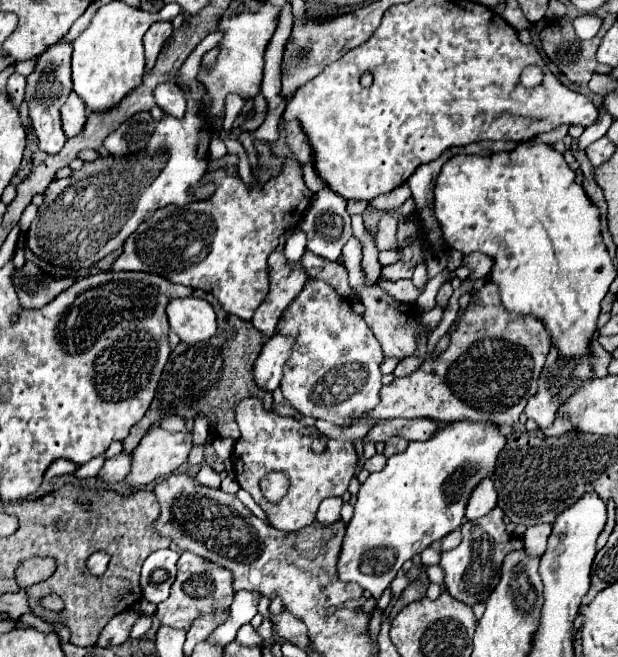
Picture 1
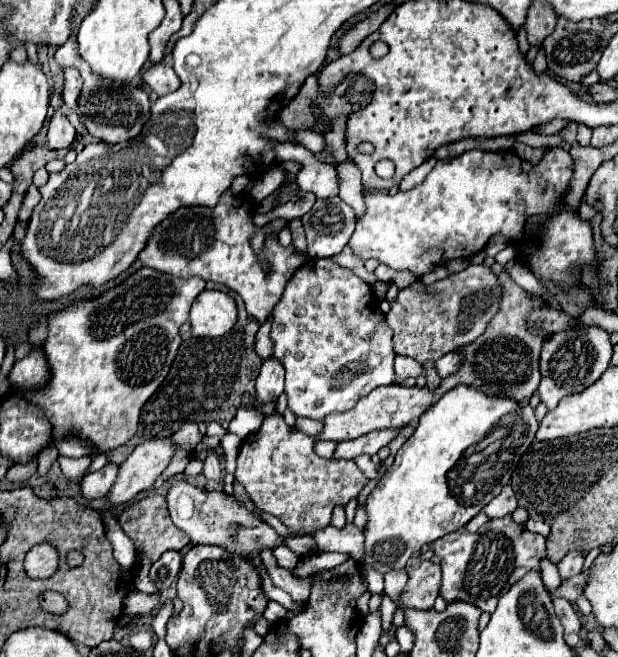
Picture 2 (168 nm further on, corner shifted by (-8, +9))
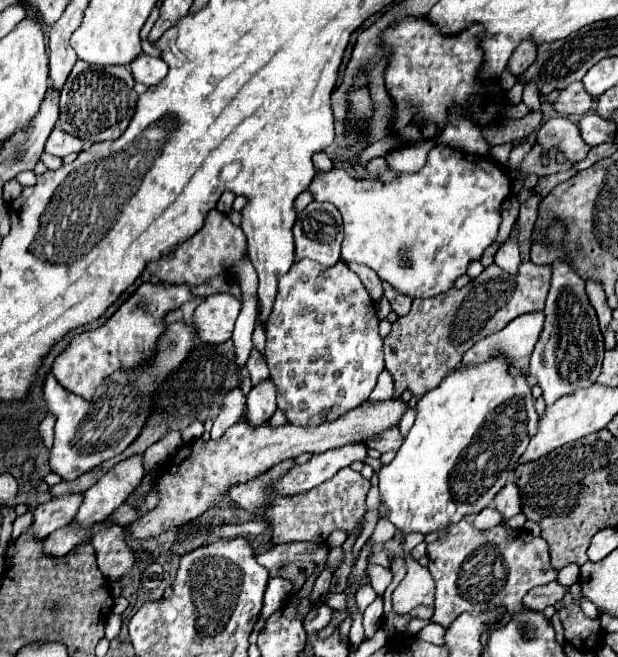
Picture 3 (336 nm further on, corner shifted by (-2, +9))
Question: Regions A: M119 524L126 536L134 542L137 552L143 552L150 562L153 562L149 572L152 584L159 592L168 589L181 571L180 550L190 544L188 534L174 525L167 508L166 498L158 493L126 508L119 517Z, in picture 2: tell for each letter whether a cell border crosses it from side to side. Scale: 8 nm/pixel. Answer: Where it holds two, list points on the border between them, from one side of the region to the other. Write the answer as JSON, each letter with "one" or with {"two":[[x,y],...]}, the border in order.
{"A":{"two":[[179,552],[175,549],[166,550],[153,562]]}}

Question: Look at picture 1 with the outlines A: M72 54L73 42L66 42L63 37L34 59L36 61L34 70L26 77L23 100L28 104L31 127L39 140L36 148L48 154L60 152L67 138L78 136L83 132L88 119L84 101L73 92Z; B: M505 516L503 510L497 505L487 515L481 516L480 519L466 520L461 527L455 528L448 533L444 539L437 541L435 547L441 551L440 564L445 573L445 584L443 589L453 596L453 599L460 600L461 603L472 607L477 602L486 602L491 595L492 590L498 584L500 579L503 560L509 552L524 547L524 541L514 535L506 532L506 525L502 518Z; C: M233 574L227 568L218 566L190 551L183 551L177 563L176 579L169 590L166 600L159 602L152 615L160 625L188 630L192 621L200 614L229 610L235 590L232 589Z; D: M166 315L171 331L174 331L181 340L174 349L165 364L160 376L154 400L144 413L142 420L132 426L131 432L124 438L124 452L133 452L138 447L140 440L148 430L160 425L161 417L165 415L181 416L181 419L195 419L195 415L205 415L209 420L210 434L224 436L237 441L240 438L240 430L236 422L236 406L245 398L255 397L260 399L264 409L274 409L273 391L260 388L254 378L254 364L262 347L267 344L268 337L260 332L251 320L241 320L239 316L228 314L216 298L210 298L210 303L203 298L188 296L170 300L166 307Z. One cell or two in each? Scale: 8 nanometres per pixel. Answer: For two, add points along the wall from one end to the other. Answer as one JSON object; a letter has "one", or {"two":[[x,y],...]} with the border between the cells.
{"A":{"two":[[72,90],[60,109],[61,128],[67,137]]},"B":{"two":[[461,527],[459,542],[453,548],[441,551]]},"C":"one","D":{"two":[[209,303],[216,316],[214,333],[196,343],[180,341]]}}

